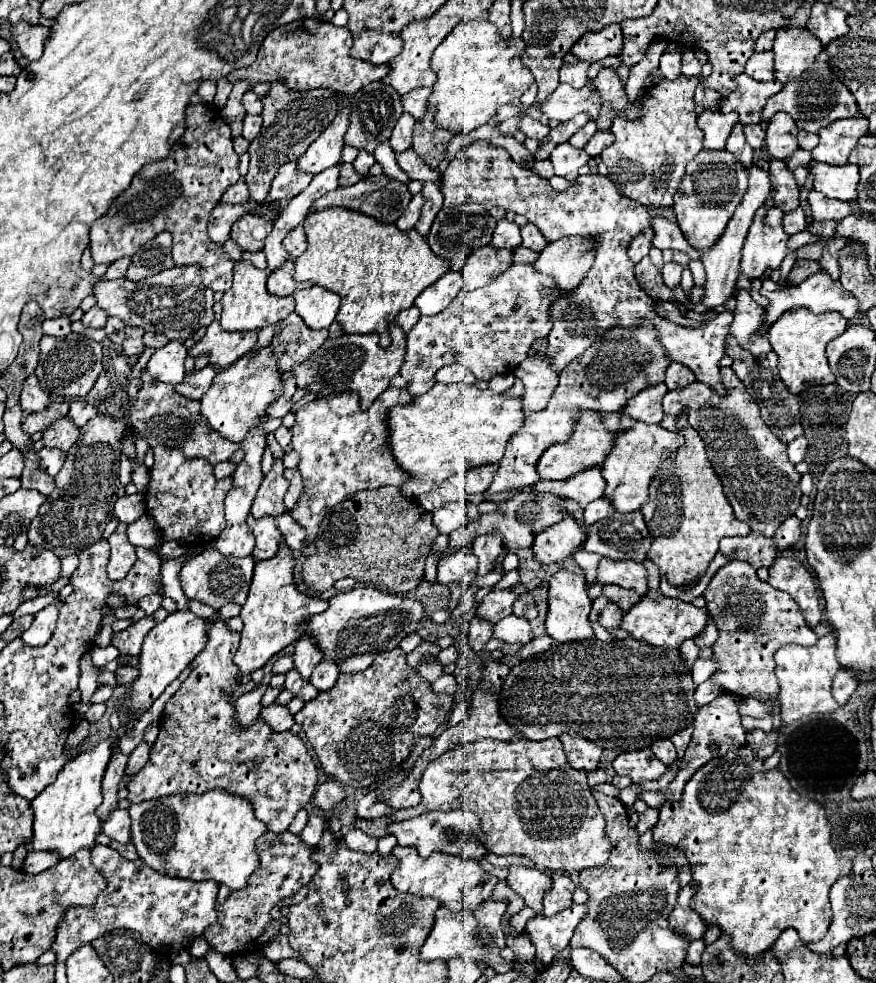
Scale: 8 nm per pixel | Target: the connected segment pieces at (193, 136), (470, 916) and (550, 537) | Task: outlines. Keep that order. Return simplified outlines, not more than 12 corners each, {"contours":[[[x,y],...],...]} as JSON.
{"contours":[[[187,109],[167,159],[143,167],[91,229],[95,263],[173,235],[211,291],[233,259],[207,235],[239,175],[231,127]],[[507,901],[477,911],[441,907],[421,959],[471,955],[491,963],[505,947]],[[565,517],[535,537],[541,563],[569,557],[585,533]]]}

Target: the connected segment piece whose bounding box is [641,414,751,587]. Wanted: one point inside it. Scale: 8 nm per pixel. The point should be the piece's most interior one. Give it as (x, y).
(688, 516)

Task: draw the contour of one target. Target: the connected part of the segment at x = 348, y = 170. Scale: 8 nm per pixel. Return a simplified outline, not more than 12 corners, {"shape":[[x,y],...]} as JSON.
{"shape":[[341,163],[339,185],[355,185],[361,175],[351,163]]}

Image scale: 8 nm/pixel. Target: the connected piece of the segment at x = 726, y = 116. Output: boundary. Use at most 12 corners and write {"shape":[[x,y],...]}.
{"shape":[[703,109],[697,125],[703,149],[725,149],[737,113]]}

